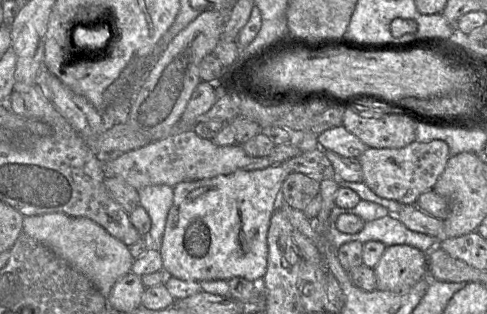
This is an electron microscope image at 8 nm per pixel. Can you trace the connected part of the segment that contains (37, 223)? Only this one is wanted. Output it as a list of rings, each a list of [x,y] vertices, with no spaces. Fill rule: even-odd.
[[[64,213],[27,216],[24,217],[22,231],[50,247],[61,259],[90,279],[105,298],[118,279],[131,271],[134,262],[129,246],[86,217]]]

